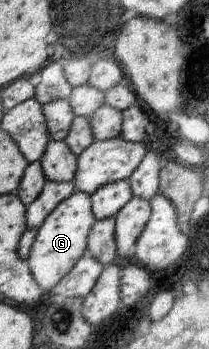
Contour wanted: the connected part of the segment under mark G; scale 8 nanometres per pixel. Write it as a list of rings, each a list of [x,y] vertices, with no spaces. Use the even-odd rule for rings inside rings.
[[[81,191],[60,203],[46,219],[44,225],[37,230],[38,237],[29,258],[32,274],[42,289],[52,291],[75,269],[80,259],[88,253],[89,238],[96,223],[91,196]]]

